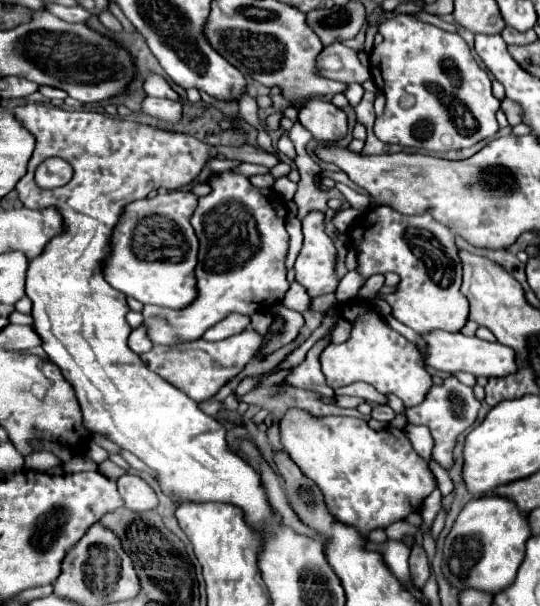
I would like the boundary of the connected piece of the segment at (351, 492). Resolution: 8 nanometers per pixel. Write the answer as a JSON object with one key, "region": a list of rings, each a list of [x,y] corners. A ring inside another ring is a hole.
{"region":[[[287,409],[287,411],[283,413],[283,417],[279,419],[279,433],[281,433],[283,449],[289,453],[289,457],[301,467],[301,471],[303,471],[307,477],[313,477],[313,481],[321,487],[329,511],[331,511],[339,521],[345,521],[347,525],[355,525],[363,535],[367,535],[367,533],[369,533],[371,529],[375,529],[375,527],[387,527],[387,525],[391,525],[391,523],[395,523],[395,521],[405,519],[409,513],[417,511],[417,509],[421,507],[423,499],[435,489],[433,475],[431,475],[431,471],[429,471],[427,461],[413,451],[413,447],[411,447],[411,443],[409,443],[409,439],[405,437],[403,431],[397,431],[397,435],[395,435],[393,429],[389,429],[389,427],[383,429],[383,431],[373,431],[373,429],[367,425],[365,419],[357,419],[357,417],[333,417],[333,415],[329,415],[329,417],[313,417],[313,413],[305,413],[305,409]]]}

